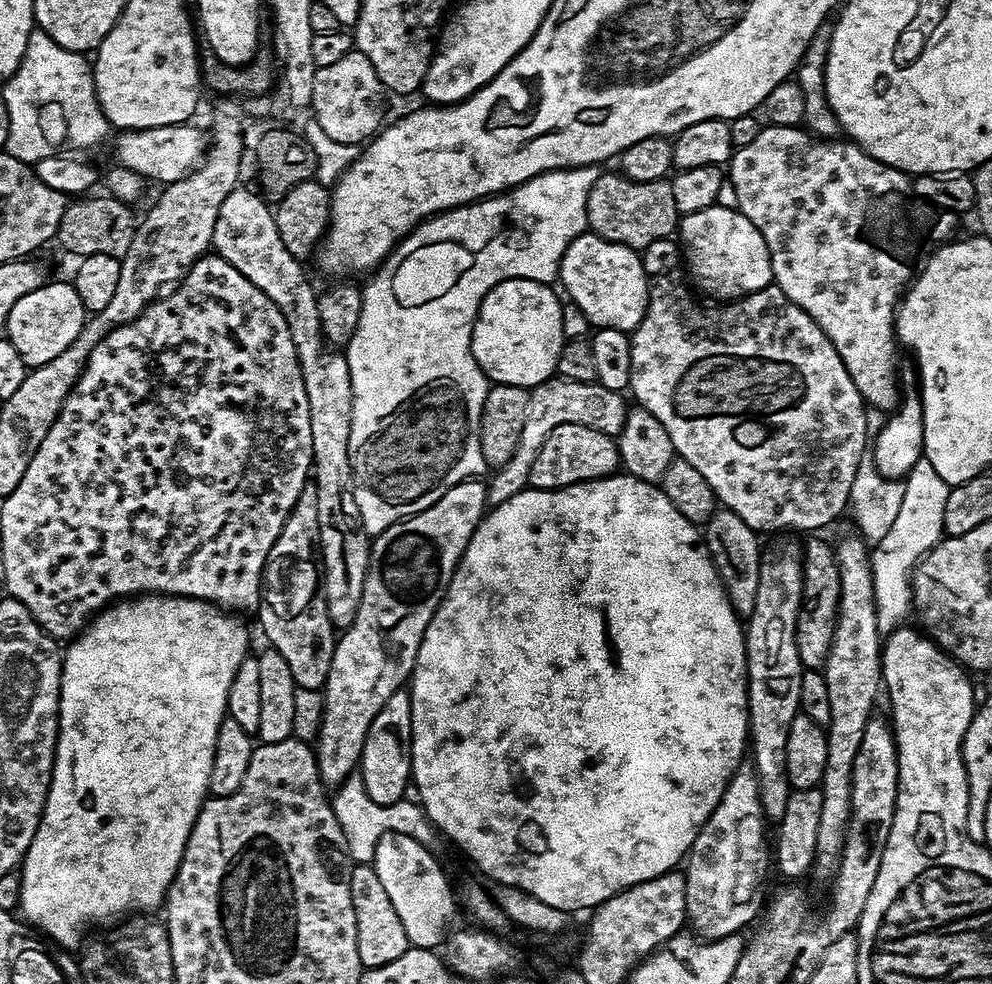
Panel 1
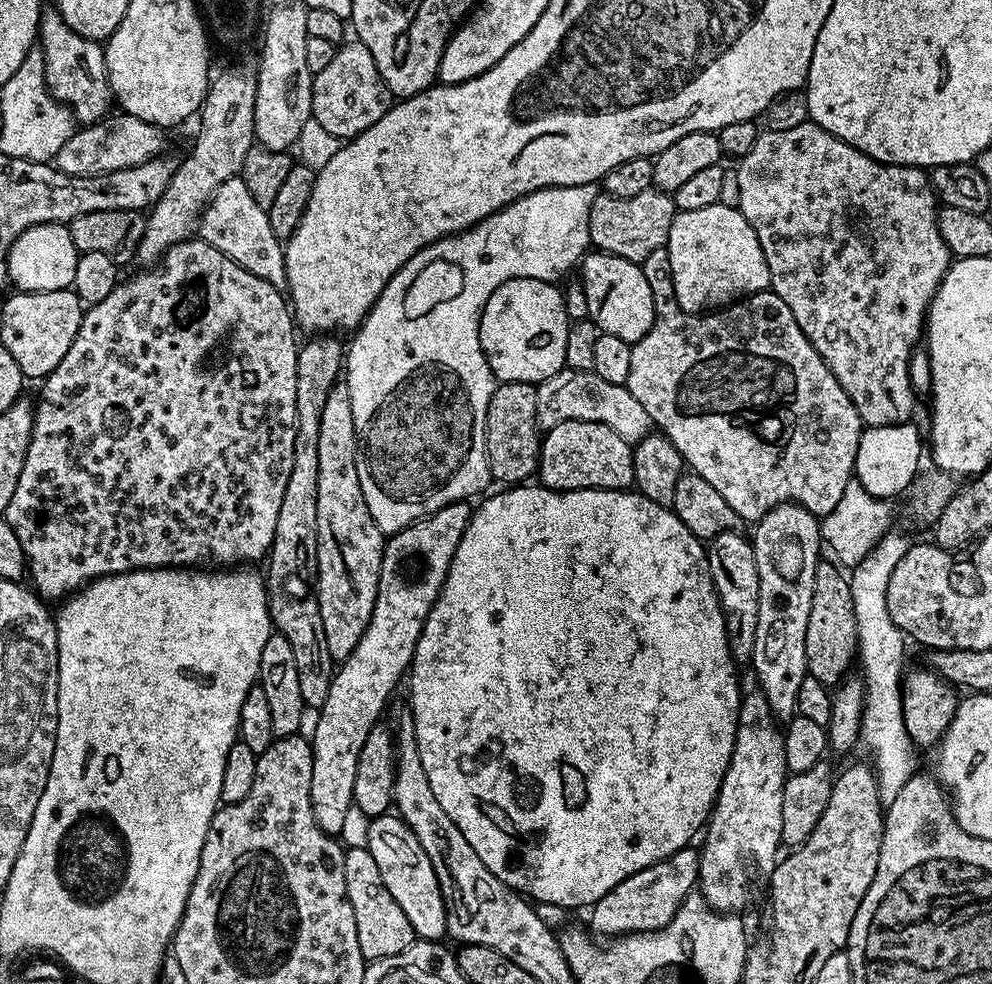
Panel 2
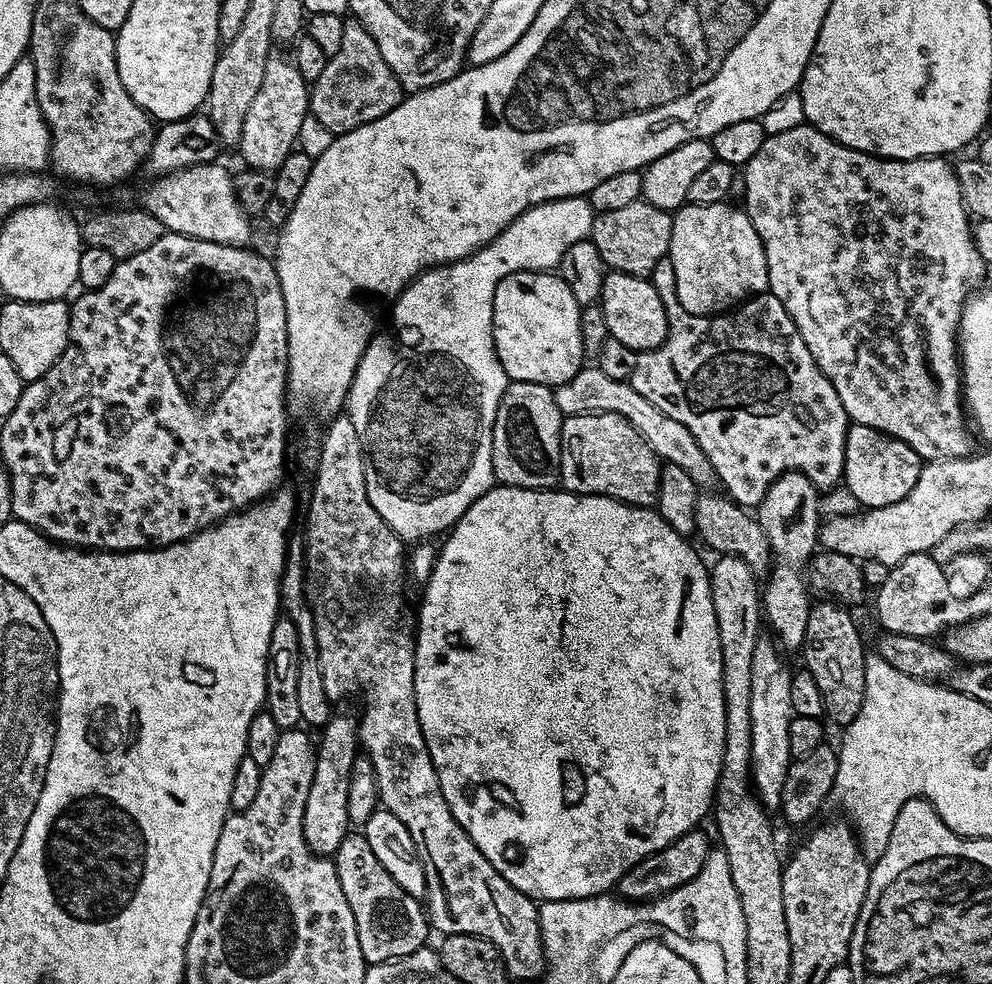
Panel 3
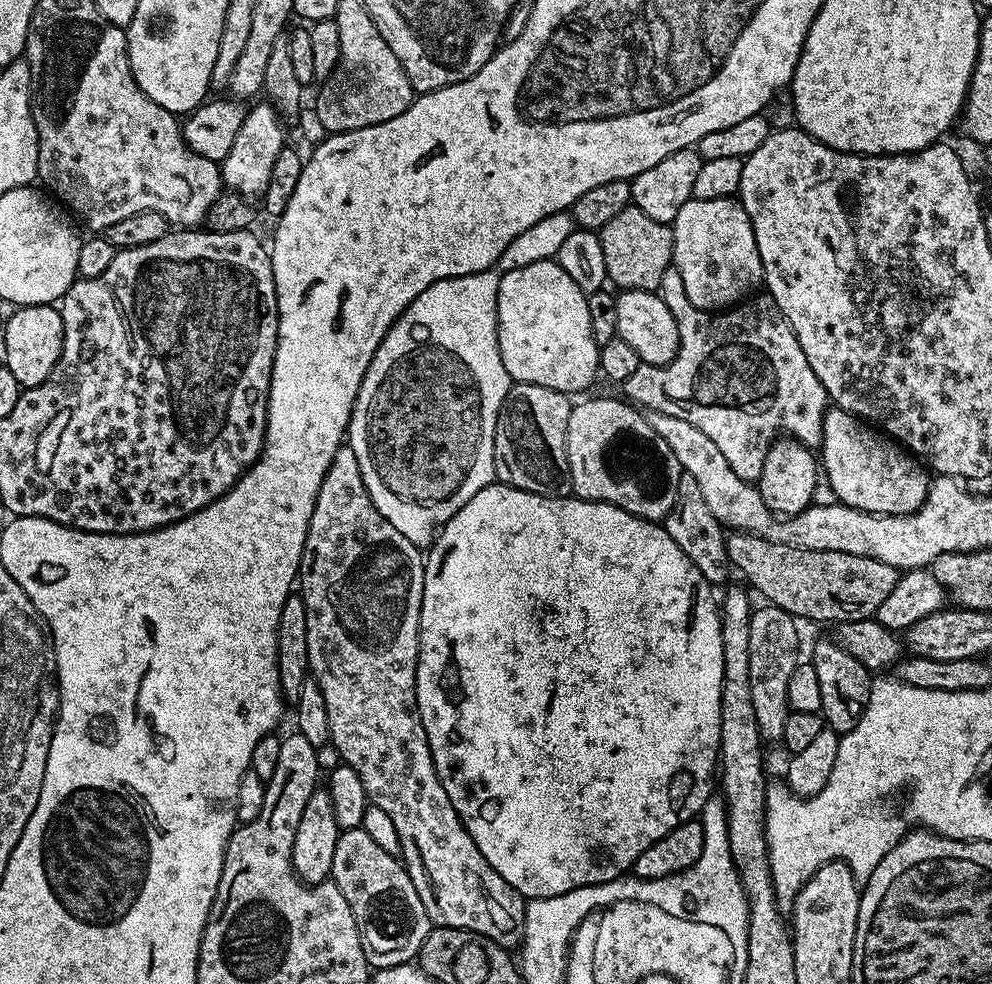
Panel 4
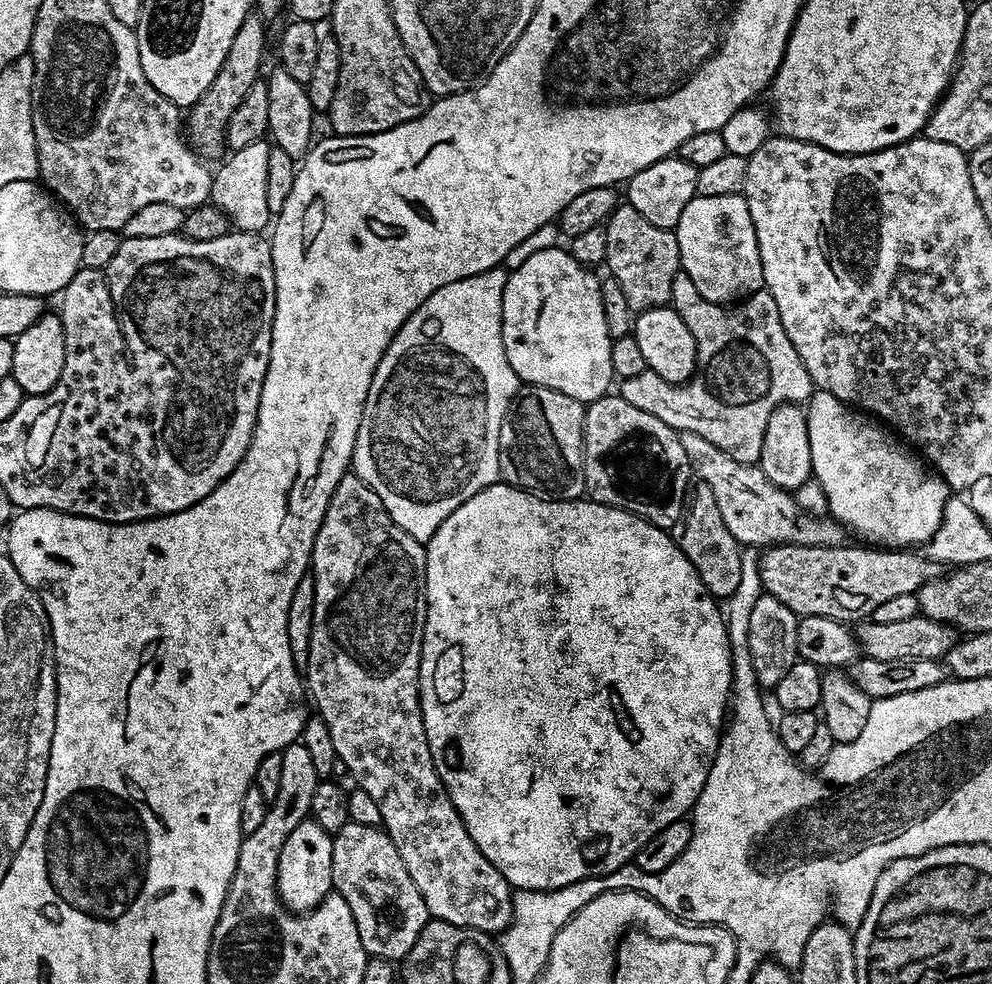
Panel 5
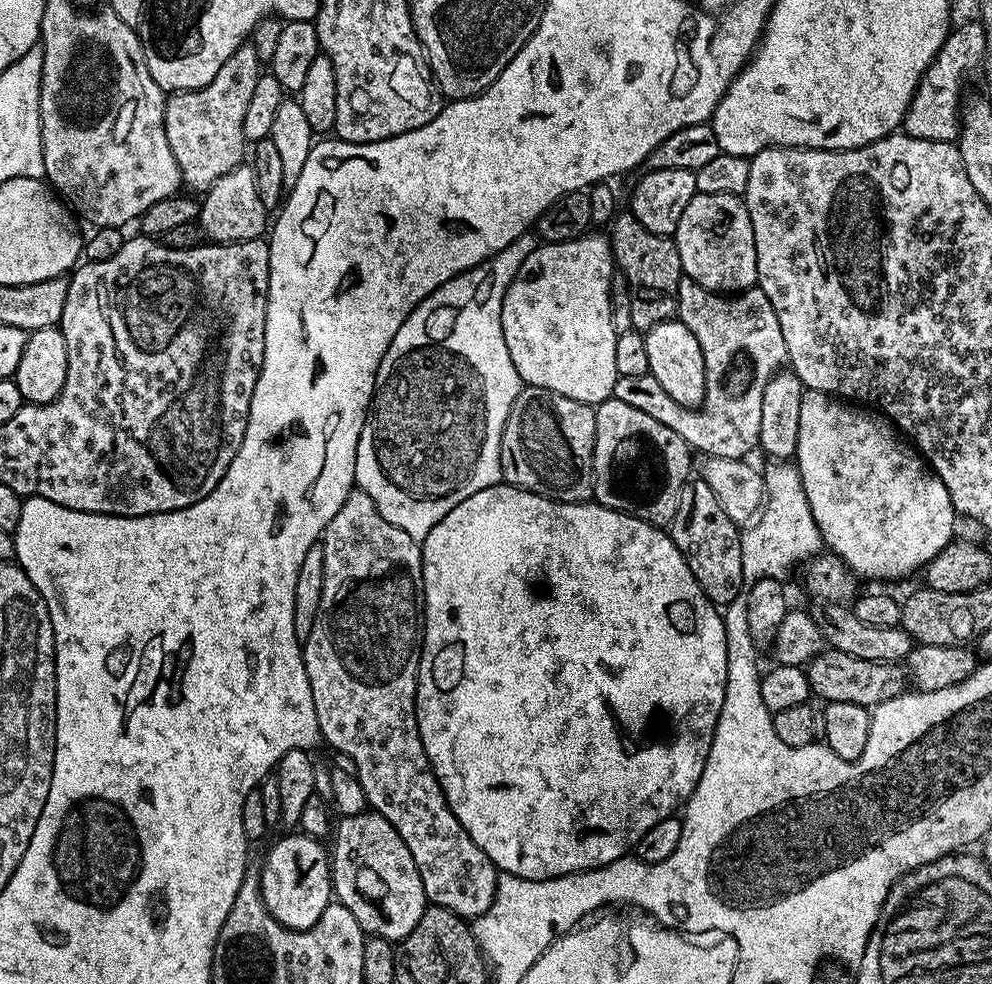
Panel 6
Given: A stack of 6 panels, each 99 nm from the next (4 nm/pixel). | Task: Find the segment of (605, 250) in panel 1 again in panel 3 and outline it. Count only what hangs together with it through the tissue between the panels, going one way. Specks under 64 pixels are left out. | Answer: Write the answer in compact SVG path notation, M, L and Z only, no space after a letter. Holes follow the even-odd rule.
M609 271L602 282L602 294L598 303L602 314L606 314L608 335L618 338L618 342L630 346L637 354L657 348L666 338L668 315L651 279Z

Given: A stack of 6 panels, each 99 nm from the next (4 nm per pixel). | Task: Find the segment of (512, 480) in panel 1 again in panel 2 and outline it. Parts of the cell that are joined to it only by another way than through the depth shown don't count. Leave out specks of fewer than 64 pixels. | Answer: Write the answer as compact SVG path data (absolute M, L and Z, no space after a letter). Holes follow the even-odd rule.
M566 366L558 374L554 374L550 378L546 378L541 384L535 385L535 390L536 405L538 406L536 421L540 424L541 429L553 428L558 426L558 422L566 422L567 420L602 422L606 426L610 426L610 430L614 430L614 434L619 434L623 440L633 446L653 431L654 425L650 414L646 414L646 410L642 410L642 402L638 402L638 398L634 398L634 394L630 394L628 387L623 384L606 382L606 378L598 378L596 372L583 372Z

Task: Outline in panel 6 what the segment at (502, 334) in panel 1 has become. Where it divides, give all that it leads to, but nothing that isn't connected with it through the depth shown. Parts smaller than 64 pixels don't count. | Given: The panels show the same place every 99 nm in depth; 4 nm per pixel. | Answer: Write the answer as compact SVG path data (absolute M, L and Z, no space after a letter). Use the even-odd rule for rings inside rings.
M585 234L576 240L561 240L559 244L544 242L532 251L530 258L526 258L526 262L522 262L522 266L517 270L516 277L512 279L504 295L504 301L502 302L502 334L506 338L506 352L510 354L510 362L514 362L514 370L518 370L521 381L527 387L545 388L559 396L574 398L583 404L595 406L612 396L612 391L618 379L614 366L614 342L618 333L612 321L612 273L614 271L612 245L607 235L592 235Z

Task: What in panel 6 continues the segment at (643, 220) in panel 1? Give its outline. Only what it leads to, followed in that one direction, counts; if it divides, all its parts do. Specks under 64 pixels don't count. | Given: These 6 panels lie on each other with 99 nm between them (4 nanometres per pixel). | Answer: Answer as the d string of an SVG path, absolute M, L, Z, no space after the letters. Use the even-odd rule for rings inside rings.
M624 210L610 225L610 243L615 267L626 274L626 282L630 286L630 318L633 329L646 333L654 326L673 319L680 310L678 286L680 277L684 275L675 239L668 234L658 235L646 230L646 226L642 226L642 222L638 222L631 211Z

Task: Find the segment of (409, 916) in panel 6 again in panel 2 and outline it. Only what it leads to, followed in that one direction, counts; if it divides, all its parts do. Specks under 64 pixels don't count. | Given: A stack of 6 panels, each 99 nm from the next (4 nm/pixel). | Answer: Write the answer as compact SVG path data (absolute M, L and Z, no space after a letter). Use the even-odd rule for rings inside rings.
M367 846L348 848L344 854L344 865L346 866L346 894L354 910L354 922L358 926L358 946L362 946L365 961L371 962L390 958L394 954L402 954L402 950L406 950L412 945L412 941L417 939L417 934L410 926L402 906L398 906L398 902L394 902L394 897L390 895L390 890L386 890L386 882L382 882L382 874L378 874L378 866L374 863L374 854L370 854Z

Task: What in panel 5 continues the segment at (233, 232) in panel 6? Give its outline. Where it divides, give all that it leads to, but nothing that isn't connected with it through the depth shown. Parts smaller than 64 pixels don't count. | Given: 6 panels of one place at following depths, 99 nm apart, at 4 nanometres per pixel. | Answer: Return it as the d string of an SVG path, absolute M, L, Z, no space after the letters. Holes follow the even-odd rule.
M263 139L250 142L250 146L242 146L242 150L232 152L229 157L229 160L220 169L215 169L212 177L211 203L216 204L218 210L222 210L222 214L226 214L229 225L235 231L263 233L265 231L263 228L267 229L273 219L270 214L270 206L266 206L266 165L270 159L269 141Z

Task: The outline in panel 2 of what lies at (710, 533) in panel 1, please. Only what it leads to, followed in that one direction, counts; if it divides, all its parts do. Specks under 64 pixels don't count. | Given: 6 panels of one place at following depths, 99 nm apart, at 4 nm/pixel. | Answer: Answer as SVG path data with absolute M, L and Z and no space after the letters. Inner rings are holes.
M739 531L718 534L707 545L708 565L716 593L720 599L720 607L724 609L724 625L728 635L728 645L732 651L732 658L737 665L744 666L752 659L754 650L754 630L758 630L758 566L754 566L754 550L751 539L747 535L739 536Z

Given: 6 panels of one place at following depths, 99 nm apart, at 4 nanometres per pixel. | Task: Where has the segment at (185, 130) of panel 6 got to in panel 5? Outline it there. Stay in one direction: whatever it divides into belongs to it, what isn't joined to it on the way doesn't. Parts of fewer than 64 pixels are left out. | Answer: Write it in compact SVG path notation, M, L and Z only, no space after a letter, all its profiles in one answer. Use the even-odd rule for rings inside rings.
M249 14L232 34L232 41L226 50L224 61L216 72L216 77L208 82L208 88L186 112L186 139L201 157L216 156L226 148L226 129L234 110L242 102L246 90L261 79L260 63L264 60L265 21L259 15Z

